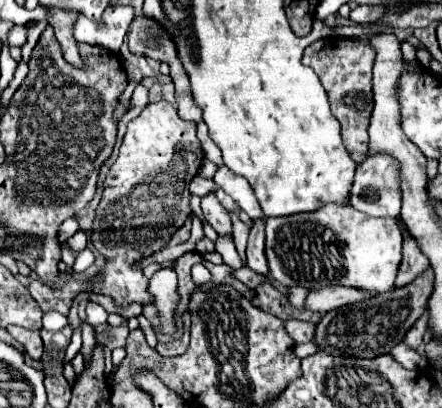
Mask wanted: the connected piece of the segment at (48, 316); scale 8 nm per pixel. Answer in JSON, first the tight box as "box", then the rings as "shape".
{"box":[43,311,67,331],"shape":[[[47,311],[43,315],[43,329],[47,331],[57,331],[57,329],[63,329],[65,325],[67,325],[67,317],[57,311]]]}

